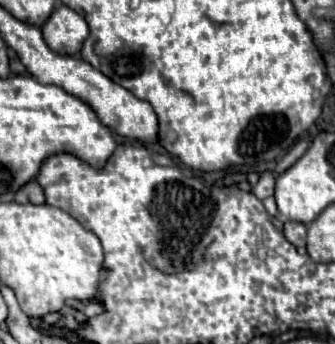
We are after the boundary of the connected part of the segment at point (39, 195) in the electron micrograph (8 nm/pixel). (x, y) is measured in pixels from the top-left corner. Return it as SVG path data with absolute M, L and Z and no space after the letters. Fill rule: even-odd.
M36 181L26 183L26 185L16 193L16 203L34 203L34 205L42 205L42 203L44 203L42 187L40 187Z

